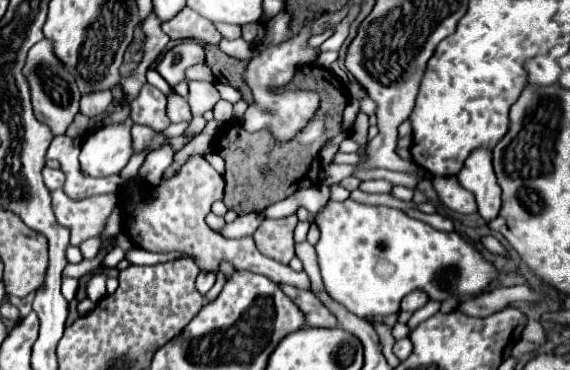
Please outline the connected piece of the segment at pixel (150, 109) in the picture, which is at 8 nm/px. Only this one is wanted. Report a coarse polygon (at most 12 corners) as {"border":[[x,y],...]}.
{"border":[[145,84],[129,106],[135,124],[165,130],[165,96]]}

